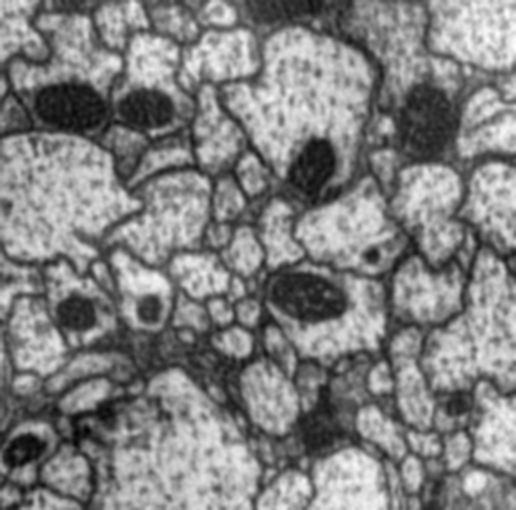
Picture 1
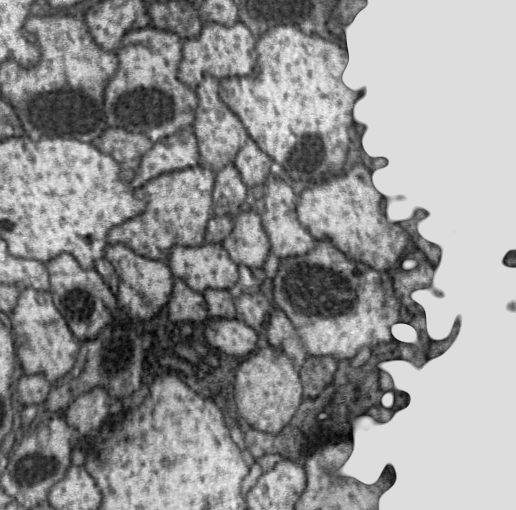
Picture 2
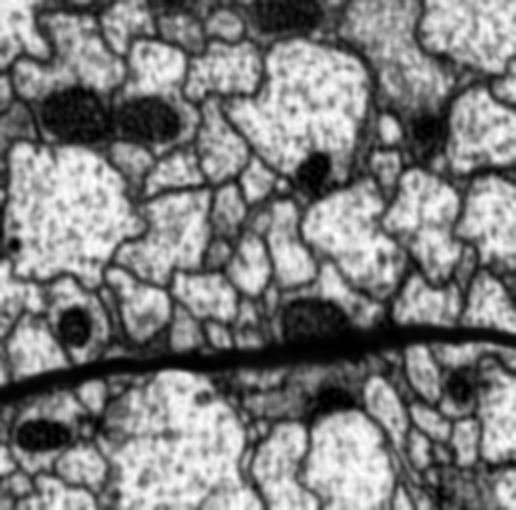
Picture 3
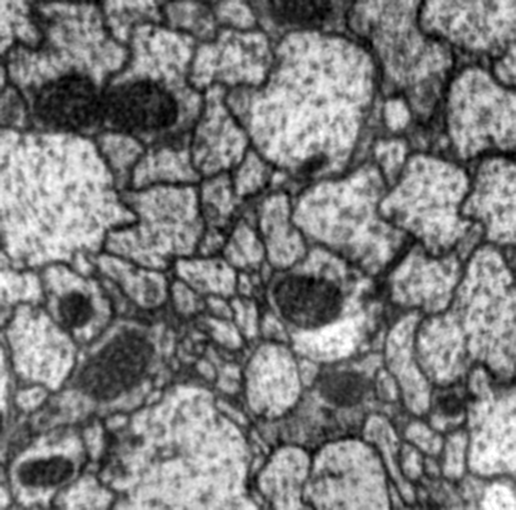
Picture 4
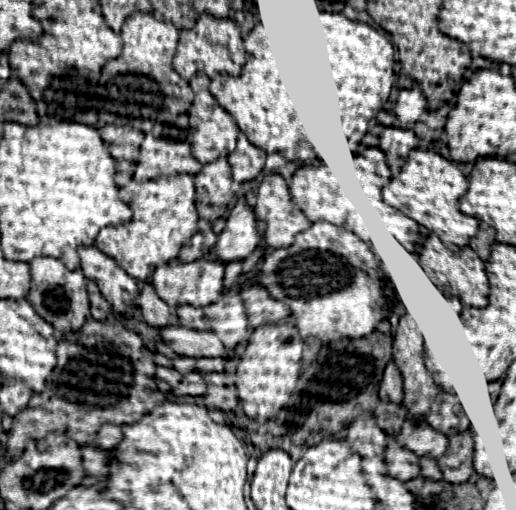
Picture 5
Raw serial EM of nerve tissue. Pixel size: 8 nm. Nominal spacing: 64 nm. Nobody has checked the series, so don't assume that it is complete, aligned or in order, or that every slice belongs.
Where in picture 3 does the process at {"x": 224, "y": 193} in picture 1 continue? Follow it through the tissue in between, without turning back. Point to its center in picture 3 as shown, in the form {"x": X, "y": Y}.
{"x": 229, "y": 209}

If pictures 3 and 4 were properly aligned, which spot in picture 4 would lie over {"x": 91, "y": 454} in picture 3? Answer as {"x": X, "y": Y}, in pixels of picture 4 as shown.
{"x": 90, "y": 486}

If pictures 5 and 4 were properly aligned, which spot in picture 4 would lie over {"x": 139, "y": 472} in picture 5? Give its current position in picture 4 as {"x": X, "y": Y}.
{"x": 132, "y": 461}

